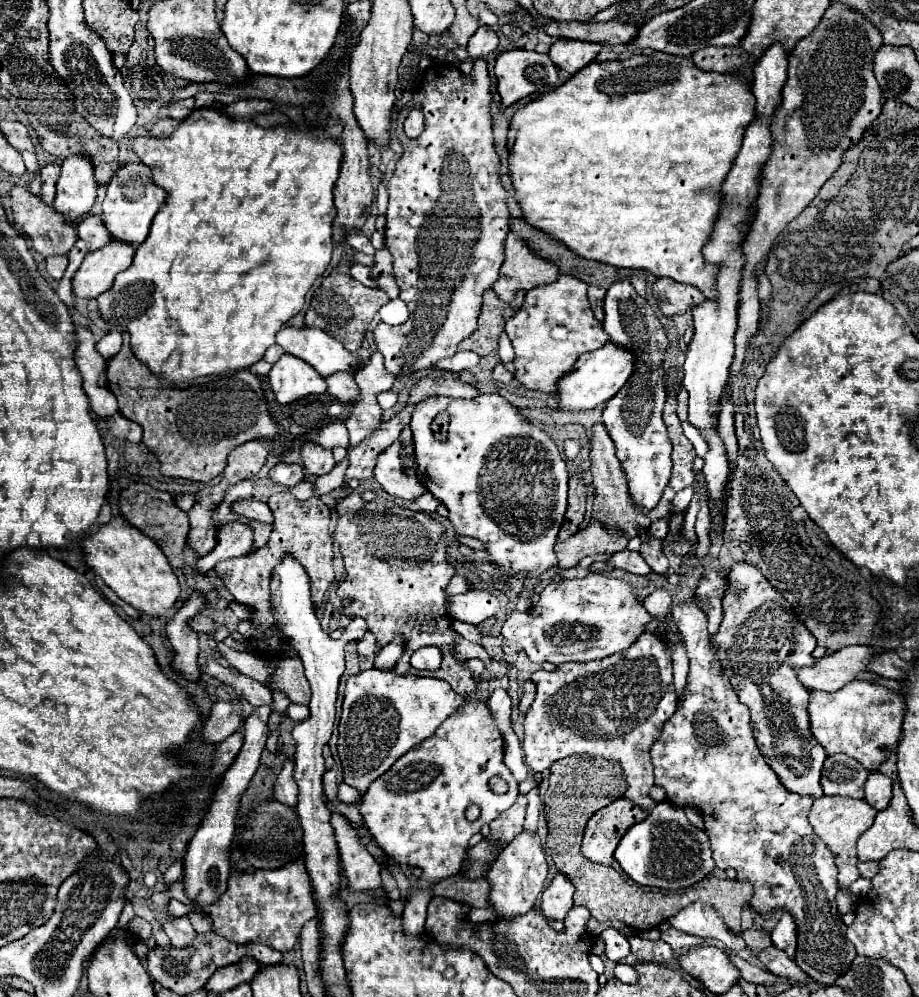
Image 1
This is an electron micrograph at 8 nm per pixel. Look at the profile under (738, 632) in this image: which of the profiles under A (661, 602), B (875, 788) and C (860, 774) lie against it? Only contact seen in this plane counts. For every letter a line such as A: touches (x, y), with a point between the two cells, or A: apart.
A: apart
B: apart
C: touches (820, 775)

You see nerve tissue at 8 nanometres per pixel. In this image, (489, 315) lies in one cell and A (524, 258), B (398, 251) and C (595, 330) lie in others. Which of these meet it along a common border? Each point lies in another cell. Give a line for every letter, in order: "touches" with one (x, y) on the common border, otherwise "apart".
A: touches (506, 300)
B: touches (477, 319)
C: touches (514, 313)

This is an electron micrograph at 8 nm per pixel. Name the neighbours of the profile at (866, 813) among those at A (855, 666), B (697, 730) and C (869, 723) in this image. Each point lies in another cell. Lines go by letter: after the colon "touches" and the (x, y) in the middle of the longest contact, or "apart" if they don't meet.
A: apart
B: touches (831, 852)
C: apart

